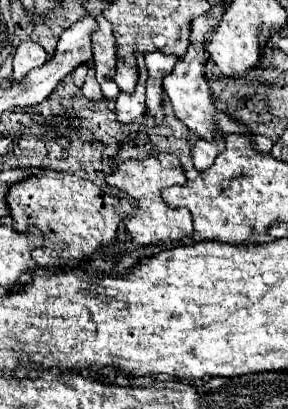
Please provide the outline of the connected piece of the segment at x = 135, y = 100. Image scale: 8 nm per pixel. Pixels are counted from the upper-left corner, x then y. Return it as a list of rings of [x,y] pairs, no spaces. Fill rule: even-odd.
[[[135,56],[137,58],[137,64],[139,64],[139,80],[137,80],[137,86],[131,94],[127,92],[119,92],[117,96],[117,118],[121,122],[131,122],[135,118],[139,118],[143,112],[145,112],[145,82],[147,82],[147,70],[145,70],[145,64],[143,64],[143,56]]]

